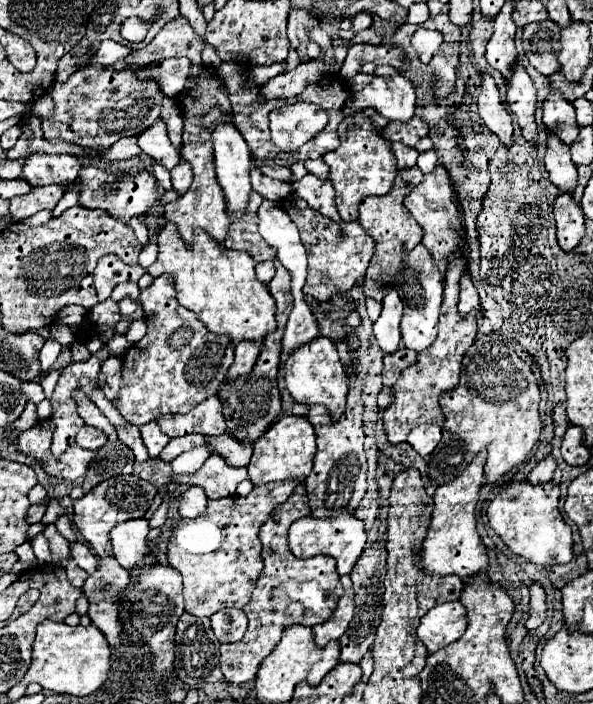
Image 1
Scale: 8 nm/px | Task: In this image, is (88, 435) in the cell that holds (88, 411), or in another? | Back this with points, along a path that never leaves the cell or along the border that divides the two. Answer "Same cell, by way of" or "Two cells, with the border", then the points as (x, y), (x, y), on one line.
Two cells, with the border (85, 424), (93, 425), (95, 426), (95, 428), (99, 428), (99, 430), (102, 430), (104, 433), (106, 433), (108, 441)

